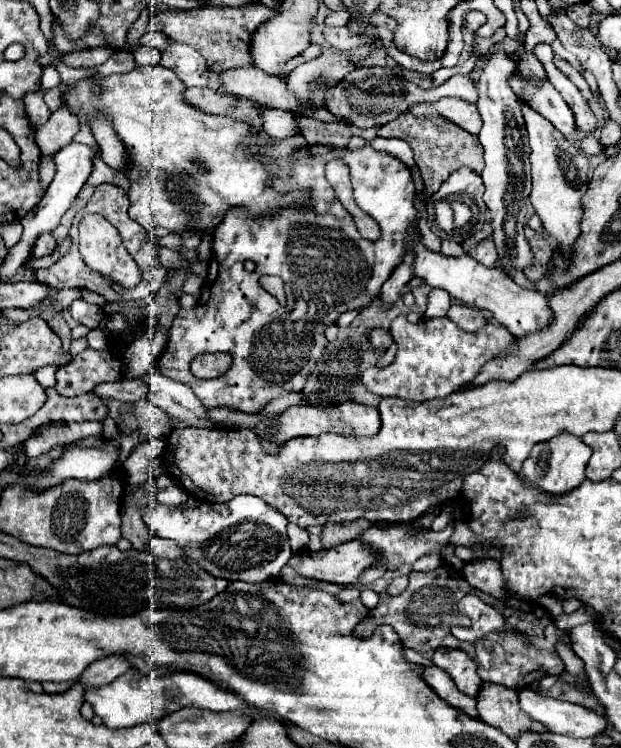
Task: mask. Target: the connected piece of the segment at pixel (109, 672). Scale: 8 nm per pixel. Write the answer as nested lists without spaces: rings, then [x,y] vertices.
[[[108,655],[104,659],[94,661],[80,677],[80,681],[84,683],[84,687],[98,687],[98,685],[106,685],[112,679],[116,679],[118,675],[126,673],[132,667],[130,659],[126,655]]]

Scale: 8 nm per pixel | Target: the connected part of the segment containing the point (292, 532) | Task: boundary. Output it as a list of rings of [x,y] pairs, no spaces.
[[[292,523],[288,525],[288,537],[290,537],[290,547],[294,553],[300,553],[306,549],[308,545],[308,531],[306,529],[300,529],[300,527],[294,527]]]

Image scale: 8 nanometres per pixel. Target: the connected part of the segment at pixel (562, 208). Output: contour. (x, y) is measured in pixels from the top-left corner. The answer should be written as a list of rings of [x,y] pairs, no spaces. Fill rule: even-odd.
[[[520,103],[530,143],[530,165],[532,165],[532,193],[530,201],[540,217],[544,229],[554,237],[568,261],[572,257],[572,243],[580,237],[580,223],[584,219],[582,211],[582,195],[588,191],[588,173],[590,173],[590,157],[586,157],[578,143],[570,143],[548,119],[544,119],[538,111],[532,111],[526,103]]]

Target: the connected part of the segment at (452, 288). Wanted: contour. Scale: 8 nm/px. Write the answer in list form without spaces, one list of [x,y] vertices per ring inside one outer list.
[[[418,243],[418,259],[414,263],[414,277],[424,279],[432,287],[446,289],[454,299],[478,309],[486,309],[492,317],[504,325],[512,335],[530,335],[532,331],[542,331],[552,323],[552,311],[548,307],[548,295],[538,291],[528,291],[516,285],[500,267],[482,267],[470,255],[464,257],[446,257],[442,253],[428,251],[422,243]]]

